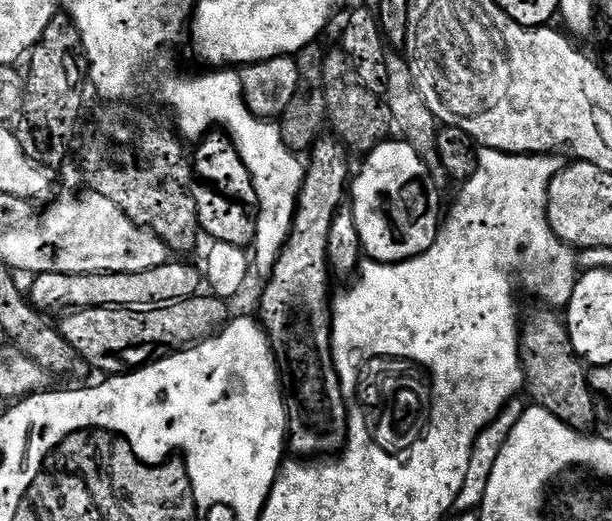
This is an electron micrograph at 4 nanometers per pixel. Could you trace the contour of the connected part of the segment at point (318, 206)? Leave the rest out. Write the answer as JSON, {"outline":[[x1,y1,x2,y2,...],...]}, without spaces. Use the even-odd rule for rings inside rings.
{"outline":[[320,137,316,139,314,147,309,152,311,164,308,162,303,176,303,187,299,190,299,200,295,206,295,220,291,226,291,232,287,238,287,244,283,246,283,252,279,254,279,260,273,265,270,275,266,276,263,287,263,296,259,299,259,315,261,326,267,333,267,340,271,343,271,352,275,355,275,363,279,366,279,377,283,385,283,402,287,404,287,437,289,447,296,456,299,457,331,457,336,454,348,442,347,426,347,402,344,399,345,389,339,384,339,374,335,371,335,362,331,356,331,316,329,310,329,295,327,299,327,275,329,276,329,264,327,262,327,250,329,249,329,229,337,221,335,215,339,211,339,206,344,206,345,200,349,195,349,175,347,179,347,158,349,152,338,139,334,137]]}

